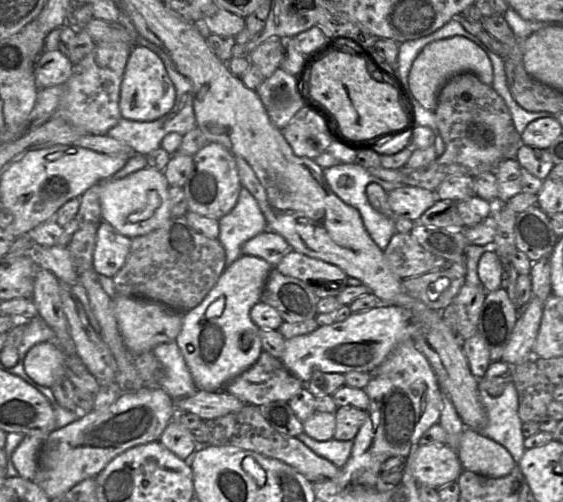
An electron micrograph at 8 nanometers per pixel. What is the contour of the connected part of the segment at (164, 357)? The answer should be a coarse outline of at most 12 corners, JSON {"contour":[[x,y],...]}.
{"contour":[[176,340],[153,350],[172,399],[198,390]]}

